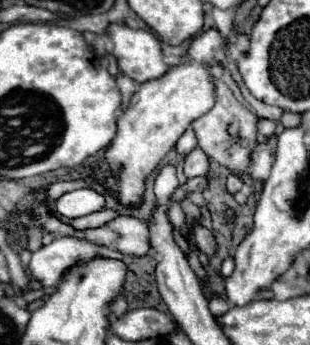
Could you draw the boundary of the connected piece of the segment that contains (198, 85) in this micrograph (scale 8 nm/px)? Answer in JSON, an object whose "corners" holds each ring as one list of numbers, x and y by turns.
{"corners":[[209,29,203,35,195,37,185,63,171,67,161,79,147,81,131,97,129,107,117,119,117,135,105,149,105,163,109,175,103,179,103,187,125,207,137,207,143,203,145,181,155,171,165,153,177,143,193,119,207,113,215,103,211,75,207,67,211,65,213,55,225,45,225,39,219,31]]}

